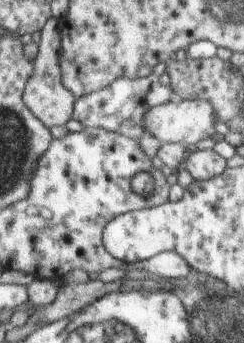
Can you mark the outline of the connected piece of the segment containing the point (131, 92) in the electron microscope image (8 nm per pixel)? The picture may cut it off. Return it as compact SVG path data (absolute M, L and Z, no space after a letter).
M150 73L149 77L144 78L120 78L99 91L77 98L73 119L82 123L85 128L105 128L139 141L145 134L149 134L144 126L144 117L148 115L148 111L167 104L171 95L173 89L169 85L163 85L159 75Z

